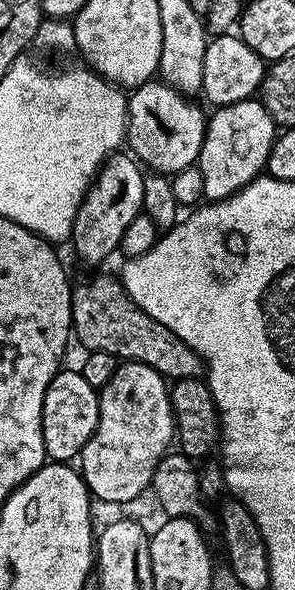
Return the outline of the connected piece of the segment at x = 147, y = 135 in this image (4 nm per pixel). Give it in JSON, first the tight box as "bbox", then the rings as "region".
{"bbox":[126,77,206,177],"region":[[[156,77],[141,87],[131,88],[128,95],[126,147],[149,172],[173,177],[199,160],[206,111],[192,102],[196,101]]]}

